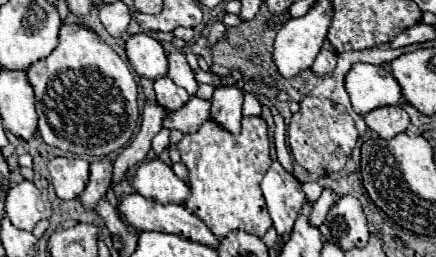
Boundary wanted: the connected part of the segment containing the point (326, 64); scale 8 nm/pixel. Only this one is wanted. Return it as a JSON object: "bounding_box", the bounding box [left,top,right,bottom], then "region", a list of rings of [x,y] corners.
{"bounding_box":[312,49,336,75],"region":[[[322,49],[316,57],[316,61],[312,63],[312,71],[316,75],[328,75],[332,73],[336,67],[336,51],[334,49]]]}

